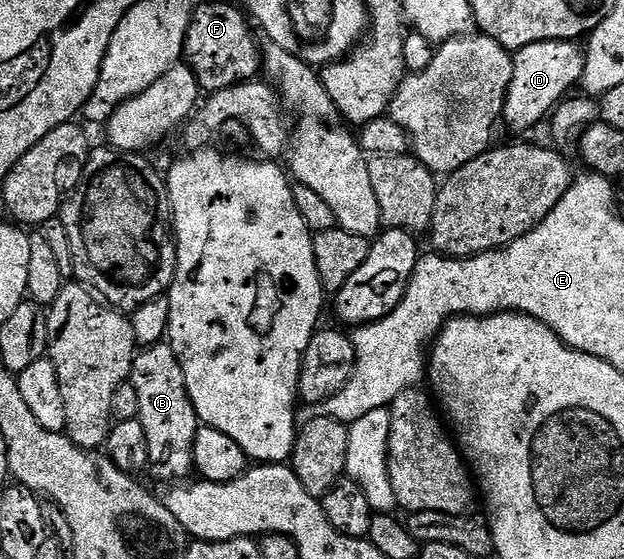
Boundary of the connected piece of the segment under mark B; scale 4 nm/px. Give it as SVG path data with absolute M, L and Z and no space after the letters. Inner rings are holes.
M170 344L148 345L135 352L128 383L136 387L136 395L140 397L138 422L144 427L148 439L149 472L169 483L185 482L189 478L186 476L195 472L194 444L200 422L184 383L184 371Z

